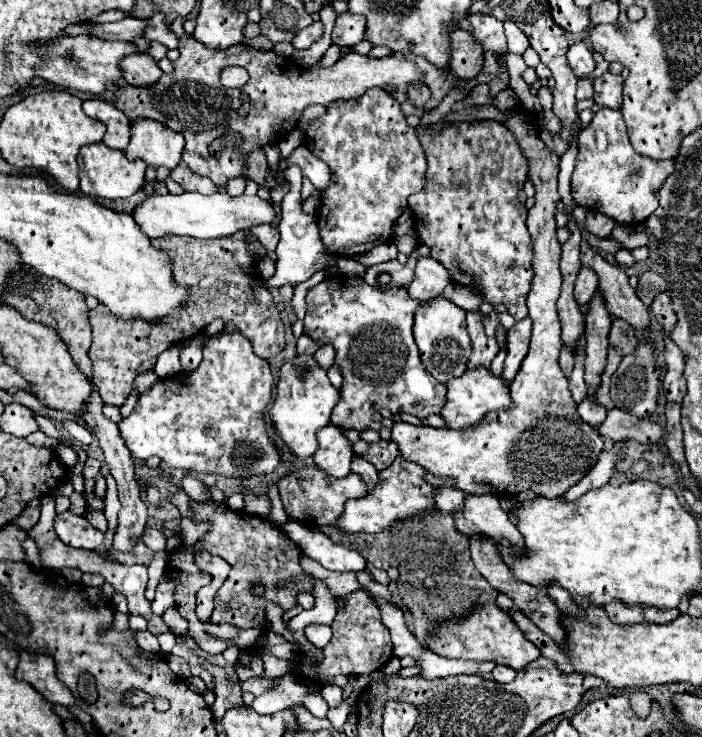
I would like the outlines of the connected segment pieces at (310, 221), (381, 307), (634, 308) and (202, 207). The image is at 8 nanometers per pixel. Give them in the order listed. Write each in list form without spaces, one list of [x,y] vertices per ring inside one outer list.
[[[288,166],[284,170],[284,178],[290,184],[290,190],[286,192],[284,200],[282,200],[282,220],[280,220],[280,242],[276,248],[276,272],[272,278],[266,280],[266,288],[282,288],[284,284],[300,284],[306,282],[314,272],[324,270],[330,254],[322,248],[320,236],[318,236],[318,226],[316,226],[316,218],[308,216],[308,212],[304,212],[300,208],[302,198],[300,198],[300,188],[302,188],[302,174],[298,170],[298,166]]]
[[[328,274],[320,284],[306,292],[306,318],[304,318],[304,334],[310,336],[316,344],[332,344],[336,350],[334,366],[342,370],[342,388],[340,402],[332,410],[332,424],[346,430],[366,430],[372,422],[372,416],[378,414],[382,406],[388,406],[392,414],[412,414],[416,418],[426,418],[430,414],[440,414],[446,404],[446,386],[430,376],[430,372],[420,362],[420,352],[416,348],[412,336],[412,320],[414,310],[420,306],[418,300],[412,300],[406,288],[392,290],[376,290],[362,282],[356,276]]]
[[[584,239],[581,241],[580,260],[582,266],[588,266],[596,272],[600,280],[598,292],[604,296],[608,312],[626,320],[636,332],[642,334],[650,326],[648,310],[636,296],[636,290],[628,284],[626,272],[620,266],[608,264]]]
[[[182,192],[178,196],[152,194],[132,210],[132,218],[150,240],[166,236],[192,236],[204,240],[204,238],[230,236],[238,230],[248,230],[258,224],[272,222],[274,208],[266,200],[246,194],[236,198],[228,196],[226,192],[216,192],[210,196],[202,196],[198,192]]]

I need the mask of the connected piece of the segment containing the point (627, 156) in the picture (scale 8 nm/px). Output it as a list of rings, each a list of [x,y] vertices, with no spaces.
[[[600,108],[592,122],[580,130],[580,152],[572,172],[572,196],[578,206],[596,210],[618,224],[636,226],[656,210],[656,188],[672,172],[672,160],[652,160],[640,156],[626,134],[624,118],[618,110]]]

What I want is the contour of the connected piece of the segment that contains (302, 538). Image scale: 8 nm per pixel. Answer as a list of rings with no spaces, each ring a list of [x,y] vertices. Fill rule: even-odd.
[[[290,518],[282,526],[282,530],[288,534],[288,538],[292,538],[300,546],[304,556],[320,562],[328,570],[360,572],[366,568],[366,560],[356,550],[332,542],[326,534],[322,534],[316,528],[308,528],[302,522]]]

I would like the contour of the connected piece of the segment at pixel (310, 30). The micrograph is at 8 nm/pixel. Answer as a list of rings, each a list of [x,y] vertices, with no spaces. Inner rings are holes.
[[[314,22],[314,24],[310,24],[308,28],[296,32],[296,36],[292,38],[292,46],[294,46],[296,50],[306,50],[306,48],[310,48],[312,42],[316,42],[320,36],[322,36],[322,24],[320,24],[320,22]]]

